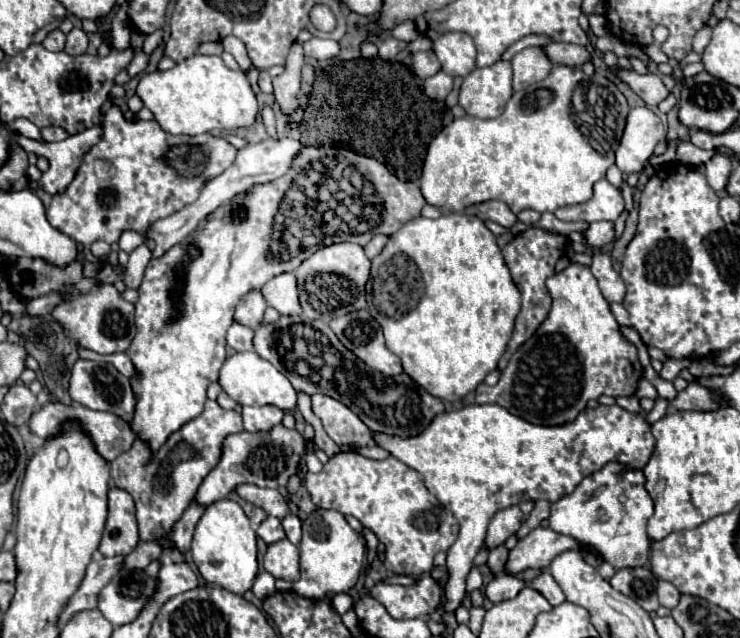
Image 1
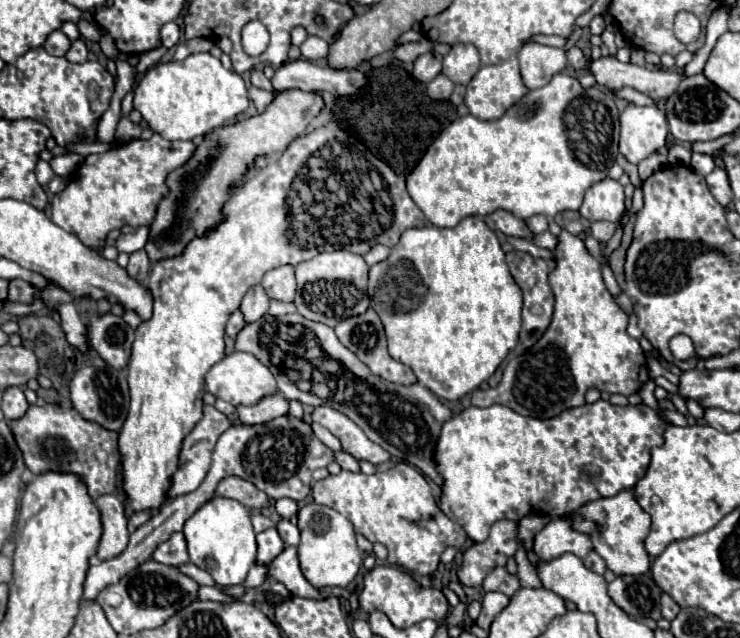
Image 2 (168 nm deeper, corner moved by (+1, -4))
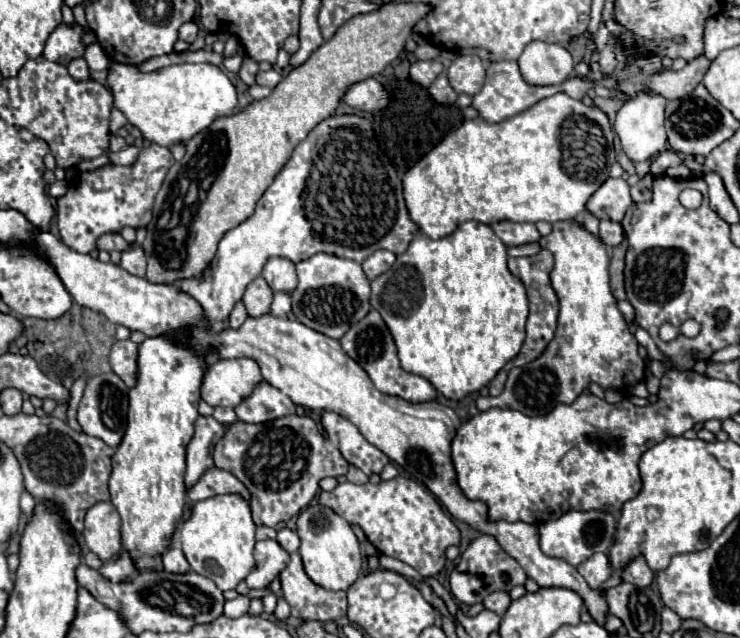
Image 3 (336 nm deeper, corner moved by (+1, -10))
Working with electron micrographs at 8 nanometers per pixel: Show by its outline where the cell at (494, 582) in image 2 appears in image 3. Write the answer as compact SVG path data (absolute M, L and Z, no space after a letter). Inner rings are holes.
M494 591L492 595L488 595L484 599L484 607L490 609L490 611L494 611L494 613L498 613L498 615L504 615L506 609L508 609L508 605L510 605L510 601L512 599L510 599L510 595L506 591Z

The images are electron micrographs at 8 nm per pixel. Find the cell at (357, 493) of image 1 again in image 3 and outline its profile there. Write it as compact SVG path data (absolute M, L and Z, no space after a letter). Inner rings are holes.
M402 475L376 485L340 483L334 491L320 491L320 503L344 517L350 525L358 525L382 555L408 563L424 577L434 577L444 569L446 547L460 545L458 527L442 511L434 495L420 483Z

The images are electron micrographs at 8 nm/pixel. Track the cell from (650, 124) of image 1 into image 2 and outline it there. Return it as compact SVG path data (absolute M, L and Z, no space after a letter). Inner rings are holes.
M628 105L620 113L620 153L630 163L640 163L664 147L668 123L658 107Z

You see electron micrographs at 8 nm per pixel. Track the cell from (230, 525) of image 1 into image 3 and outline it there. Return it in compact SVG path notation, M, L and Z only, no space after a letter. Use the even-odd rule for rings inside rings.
M218 495L192 505L190 519L180 527L180 545L192 571L212 579L222 591L236 589L256 565L254 529L256 525L250 517L250 505L240 495Z

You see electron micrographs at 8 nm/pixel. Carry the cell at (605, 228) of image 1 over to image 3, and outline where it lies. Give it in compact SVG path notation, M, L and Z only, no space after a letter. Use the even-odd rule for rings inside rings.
M600 221L600 239L612 249L622 241L622 225L614 223L614 221Z

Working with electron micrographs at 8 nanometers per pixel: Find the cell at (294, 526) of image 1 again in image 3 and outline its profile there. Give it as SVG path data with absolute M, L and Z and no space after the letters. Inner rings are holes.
M288 527L282 529L282 531L278 531L276 541L278 541L288 553L296 553L298 547L300 547L300 539L298 539L298 535L296 535L294 531L290 531Z

